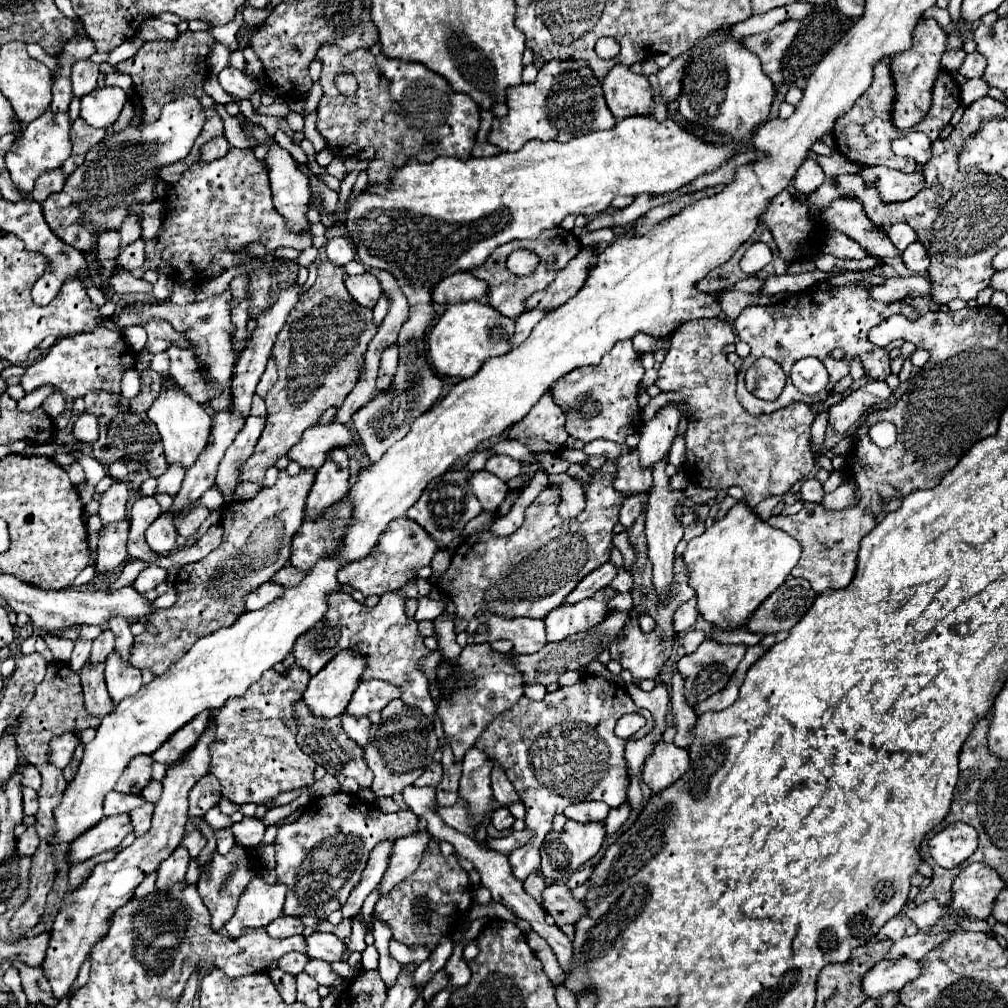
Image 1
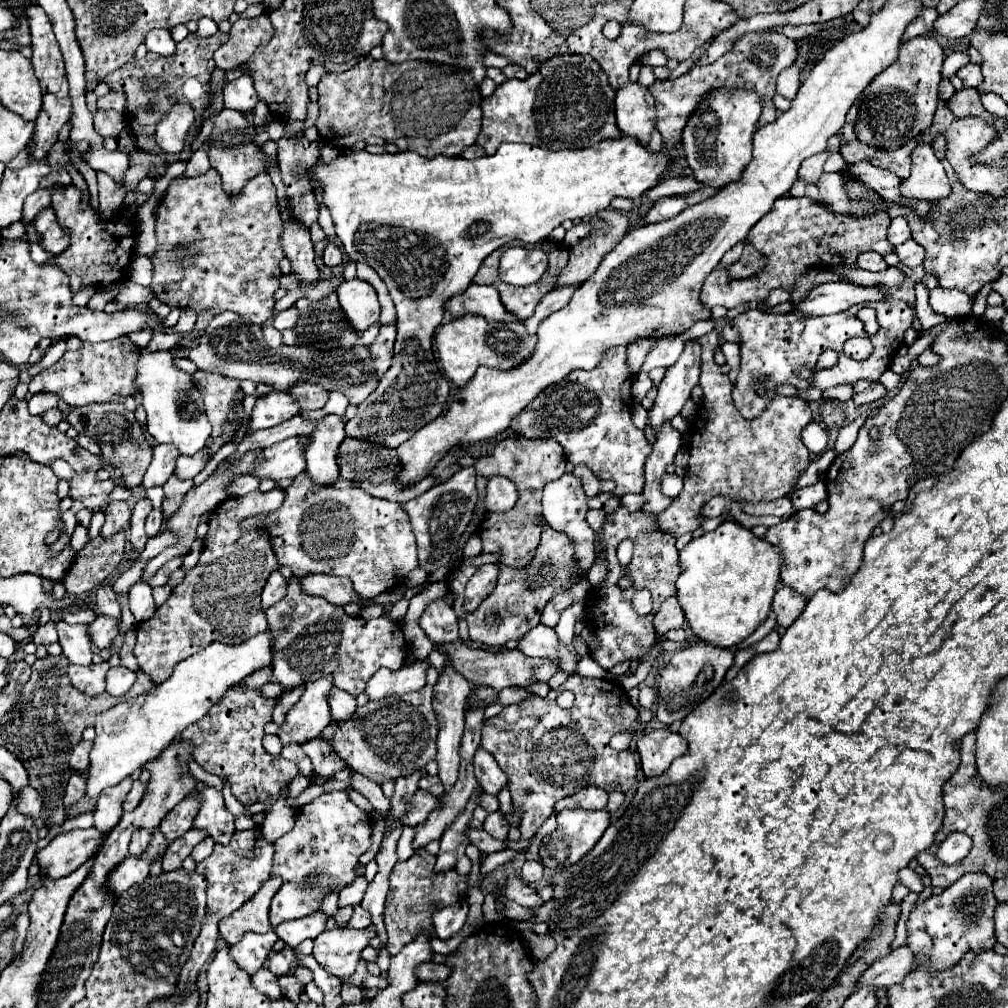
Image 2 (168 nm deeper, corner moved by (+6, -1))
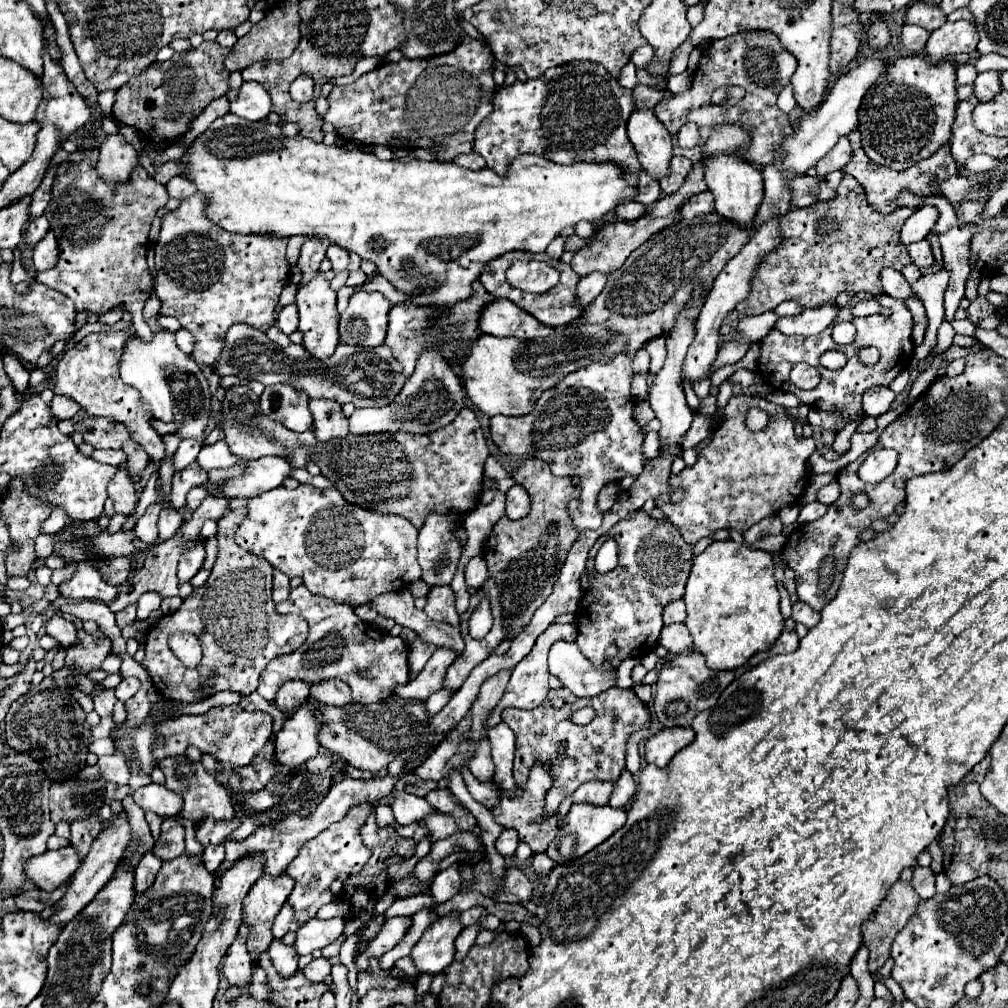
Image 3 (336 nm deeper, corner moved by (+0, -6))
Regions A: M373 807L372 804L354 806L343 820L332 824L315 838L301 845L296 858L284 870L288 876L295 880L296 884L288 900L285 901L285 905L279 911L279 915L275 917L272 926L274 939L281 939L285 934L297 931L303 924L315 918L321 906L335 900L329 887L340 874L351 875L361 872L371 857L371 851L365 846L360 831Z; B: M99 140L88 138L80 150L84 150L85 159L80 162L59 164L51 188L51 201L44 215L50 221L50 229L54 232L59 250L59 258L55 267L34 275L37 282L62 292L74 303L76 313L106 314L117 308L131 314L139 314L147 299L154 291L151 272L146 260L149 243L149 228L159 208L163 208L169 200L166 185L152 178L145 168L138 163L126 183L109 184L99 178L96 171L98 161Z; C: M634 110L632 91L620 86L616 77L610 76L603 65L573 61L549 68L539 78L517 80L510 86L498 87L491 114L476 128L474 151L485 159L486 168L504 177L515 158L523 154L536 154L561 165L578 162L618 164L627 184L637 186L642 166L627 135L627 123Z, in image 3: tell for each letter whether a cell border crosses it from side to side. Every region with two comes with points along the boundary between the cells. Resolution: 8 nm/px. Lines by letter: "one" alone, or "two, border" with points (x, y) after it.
A: one
B: one
C: one

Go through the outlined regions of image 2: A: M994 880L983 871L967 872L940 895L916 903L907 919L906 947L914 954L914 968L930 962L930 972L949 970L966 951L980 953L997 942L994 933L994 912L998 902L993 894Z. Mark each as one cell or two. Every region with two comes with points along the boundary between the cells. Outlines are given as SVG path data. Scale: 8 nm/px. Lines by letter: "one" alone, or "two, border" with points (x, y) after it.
A: one

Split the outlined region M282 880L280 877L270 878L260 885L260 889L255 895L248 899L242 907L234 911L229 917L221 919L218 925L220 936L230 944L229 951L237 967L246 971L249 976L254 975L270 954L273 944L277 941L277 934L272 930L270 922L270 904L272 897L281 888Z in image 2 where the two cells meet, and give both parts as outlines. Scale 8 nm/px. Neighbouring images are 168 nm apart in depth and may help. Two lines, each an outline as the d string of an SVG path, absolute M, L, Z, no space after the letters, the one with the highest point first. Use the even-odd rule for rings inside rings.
M280 877L267 879L242 907L229 917L221 919L218 931L226 944L238 943L244 933L264 934L272 930L270 904L272 897L281 888L281 884Z
M274 930L264 934L248 932L238 943L230 944L229 951L237 967L252 976L261 968L277 939Z

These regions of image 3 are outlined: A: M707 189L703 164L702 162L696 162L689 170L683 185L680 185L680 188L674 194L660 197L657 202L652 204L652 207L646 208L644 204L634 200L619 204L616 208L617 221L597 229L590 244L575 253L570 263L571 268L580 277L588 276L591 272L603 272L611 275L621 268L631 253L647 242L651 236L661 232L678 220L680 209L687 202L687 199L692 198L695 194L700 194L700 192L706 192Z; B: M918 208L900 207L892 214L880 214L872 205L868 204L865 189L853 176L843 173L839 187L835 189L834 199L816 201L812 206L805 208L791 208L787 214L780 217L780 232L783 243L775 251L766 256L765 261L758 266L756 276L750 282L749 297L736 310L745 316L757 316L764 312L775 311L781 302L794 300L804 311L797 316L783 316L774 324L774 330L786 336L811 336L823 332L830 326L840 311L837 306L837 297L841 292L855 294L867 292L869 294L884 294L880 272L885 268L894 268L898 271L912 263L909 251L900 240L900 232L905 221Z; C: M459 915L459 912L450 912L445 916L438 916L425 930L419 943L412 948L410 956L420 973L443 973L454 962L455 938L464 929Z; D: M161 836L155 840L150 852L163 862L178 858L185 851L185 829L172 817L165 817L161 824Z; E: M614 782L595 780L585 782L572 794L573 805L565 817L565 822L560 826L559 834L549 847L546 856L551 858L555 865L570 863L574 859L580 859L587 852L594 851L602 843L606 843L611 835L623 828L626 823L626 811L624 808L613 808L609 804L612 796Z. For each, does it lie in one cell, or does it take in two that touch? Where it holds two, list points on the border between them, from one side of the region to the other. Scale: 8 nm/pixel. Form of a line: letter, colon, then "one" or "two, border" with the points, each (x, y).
A: two, border (648, 208), (634, 220), (617, 220)
B: two, border (836, 306), (831, 303), (825, 303), (819, 307), (804, 308)
C: one
D: one
E: two, border (574, 803), (587, 802), (595, 805), (608, 803)

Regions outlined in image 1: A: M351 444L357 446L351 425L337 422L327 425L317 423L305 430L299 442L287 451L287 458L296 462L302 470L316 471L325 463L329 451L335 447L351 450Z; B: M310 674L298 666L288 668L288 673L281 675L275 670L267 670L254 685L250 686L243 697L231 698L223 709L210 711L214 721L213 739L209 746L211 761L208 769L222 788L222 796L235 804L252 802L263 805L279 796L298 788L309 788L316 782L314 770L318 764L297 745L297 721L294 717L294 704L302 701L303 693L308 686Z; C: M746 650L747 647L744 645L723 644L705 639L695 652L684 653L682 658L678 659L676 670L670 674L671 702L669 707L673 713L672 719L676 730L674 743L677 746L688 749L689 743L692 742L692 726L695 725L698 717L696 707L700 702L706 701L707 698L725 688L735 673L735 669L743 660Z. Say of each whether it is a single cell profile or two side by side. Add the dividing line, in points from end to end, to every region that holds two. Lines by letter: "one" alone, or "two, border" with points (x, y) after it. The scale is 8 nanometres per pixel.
A: one
B: one
C: two, border (675, 671), (683, 680), (683, 697), (694, 710)

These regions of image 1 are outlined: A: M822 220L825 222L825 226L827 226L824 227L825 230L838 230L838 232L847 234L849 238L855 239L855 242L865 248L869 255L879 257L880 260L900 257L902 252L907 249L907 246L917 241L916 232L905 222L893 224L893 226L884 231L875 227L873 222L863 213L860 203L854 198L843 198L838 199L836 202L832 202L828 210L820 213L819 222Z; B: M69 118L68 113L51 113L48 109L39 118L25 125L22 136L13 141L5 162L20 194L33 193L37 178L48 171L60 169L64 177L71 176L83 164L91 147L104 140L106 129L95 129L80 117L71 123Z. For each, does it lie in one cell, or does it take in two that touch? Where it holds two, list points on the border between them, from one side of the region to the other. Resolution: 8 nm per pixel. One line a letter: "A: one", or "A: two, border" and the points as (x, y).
A: two, border (884, 231), (888, 239), (901, 252)
B: two, border (72, 123), (69, 129), (70, 154), (60, 165), (60, 169)

